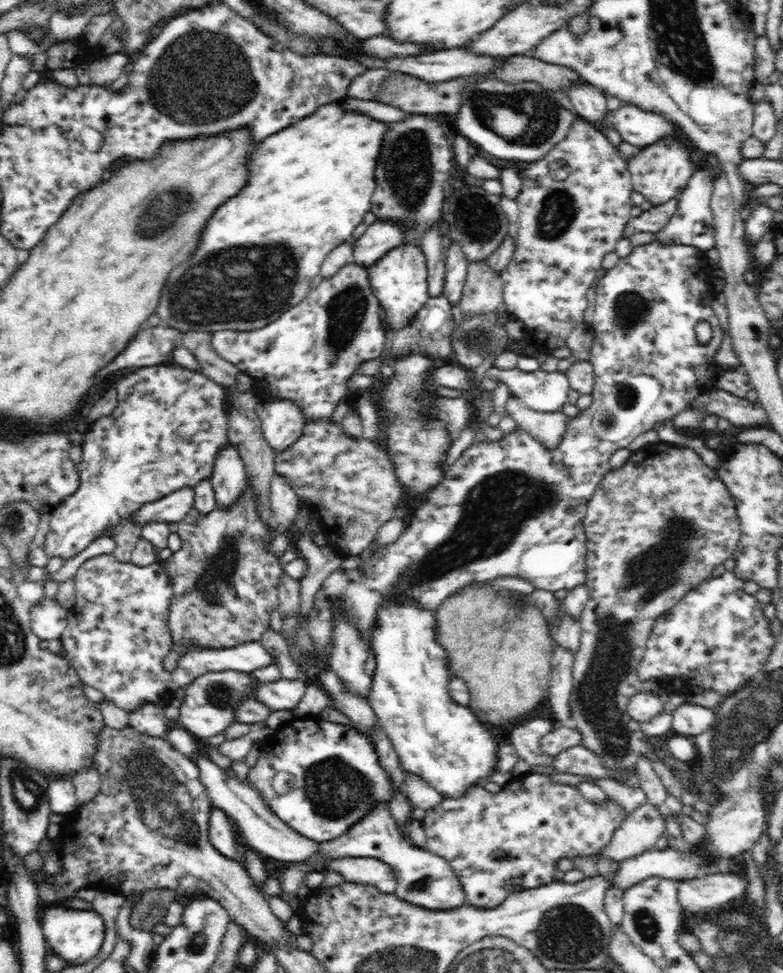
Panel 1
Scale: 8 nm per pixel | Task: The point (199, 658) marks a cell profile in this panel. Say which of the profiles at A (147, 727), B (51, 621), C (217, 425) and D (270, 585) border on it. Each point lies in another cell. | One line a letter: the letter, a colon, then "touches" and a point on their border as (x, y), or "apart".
A: touches (145, 704)
B: touches (65, 624)
C: touches (118, 559)
D: touches (172, 636)

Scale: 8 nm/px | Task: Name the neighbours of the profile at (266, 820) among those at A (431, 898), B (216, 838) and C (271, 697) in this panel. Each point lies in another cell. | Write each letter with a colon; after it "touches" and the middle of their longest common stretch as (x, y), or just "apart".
A: touches (310, 856)
B: touches (221, 808)
C: apart

